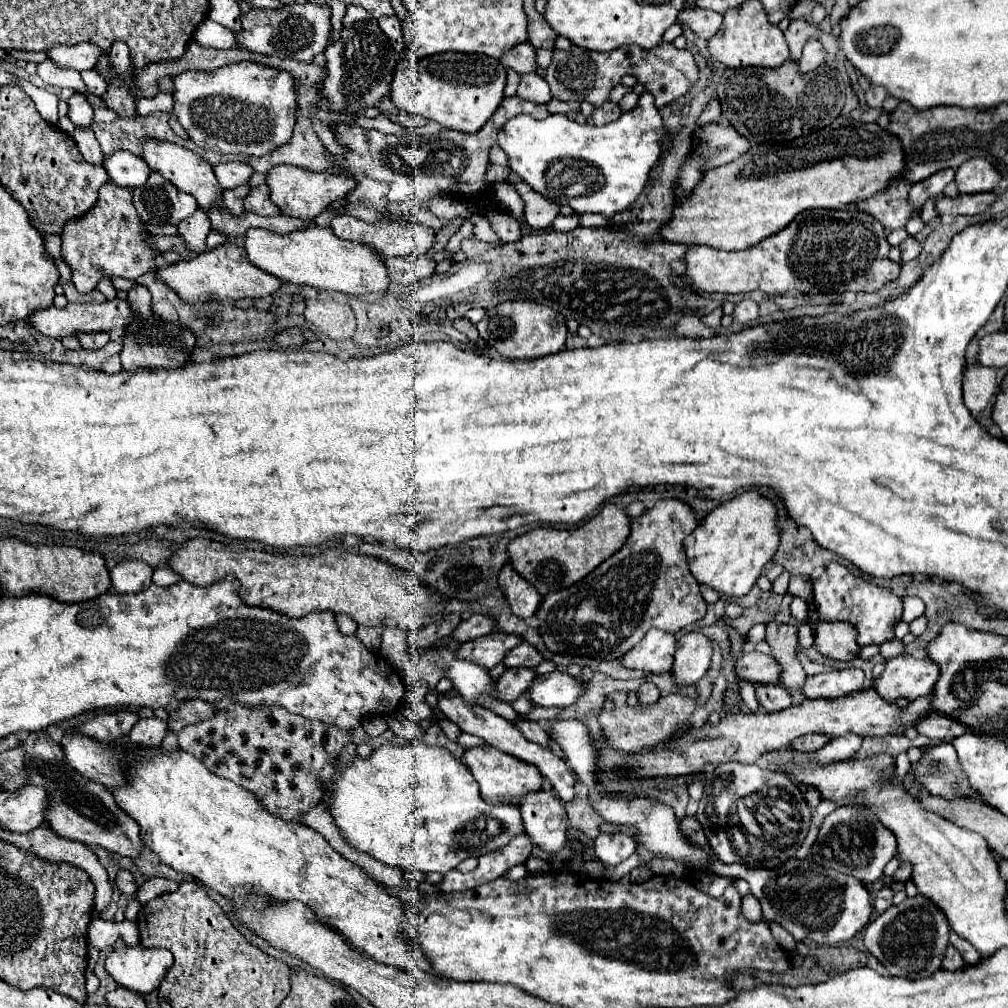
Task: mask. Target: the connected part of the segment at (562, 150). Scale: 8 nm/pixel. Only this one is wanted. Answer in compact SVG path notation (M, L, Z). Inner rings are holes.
M644 92L636 104L634 110L624 112L618 120L604 124L604 126L590 126L590 124L578 124L576 120L570 120L566 114L552 114L544 120L534 120L532 116L520 114L506 122L506 126L498 134L498 146L508 154L510 168L526 180L536 192L556 200L558 204L568 204L574 212L586 214L586 212L600 212L606 216L618 214L626 210L646 188L650 180L650 172L660 160L662 144L670 138L670 132L666 130L662 116L658 108L654 106L654 96L650 92ZM574 160L582 160L584 166L570 166Z

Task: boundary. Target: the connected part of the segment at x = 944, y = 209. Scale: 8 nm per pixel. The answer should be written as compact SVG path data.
M982 192L982 194L960 194L958 198L942 198L936 202L938 206L938 214L944 216L944 214L950 214L950 212L956 212L956 214L982 214L986 212L986 208L990 204L994 204L998 200L998 196L994 192Z

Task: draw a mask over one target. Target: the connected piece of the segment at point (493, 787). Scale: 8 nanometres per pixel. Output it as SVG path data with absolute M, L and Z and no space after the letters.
M480 746L480 748L466 750L464 762L470 768L470 772L474 774L474 778L478 780L482 798L488 802L502 802L502 804L518 806L526 792L538 792L538 788L542 788L542 782L544 782L538 768L534 768L510 754L504 754L492 746Z

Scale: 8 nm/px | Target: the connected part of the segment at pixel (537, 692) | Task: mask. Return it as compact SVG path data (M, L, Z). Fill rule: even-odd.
M554 670L550 674L540 674L528 688L530 702L534 706L570 706L582 692L586 682L574 680L568 672Z

